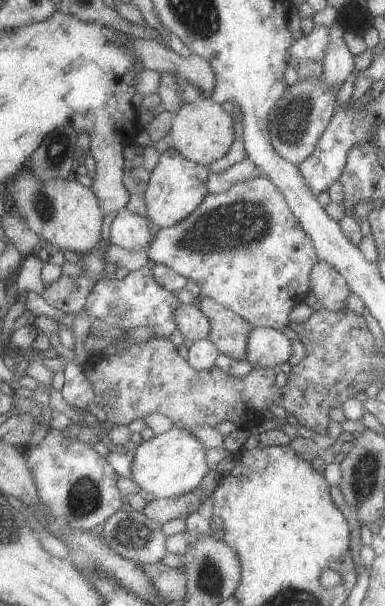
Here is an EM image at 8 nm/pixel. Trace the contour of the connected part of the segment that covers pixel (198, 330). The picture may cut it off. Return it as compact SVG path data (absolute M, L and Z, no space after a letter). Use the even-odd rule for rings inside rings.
M181 304L176 311L176 322L180 333L189 341L210 338L212 325L199 304Z

